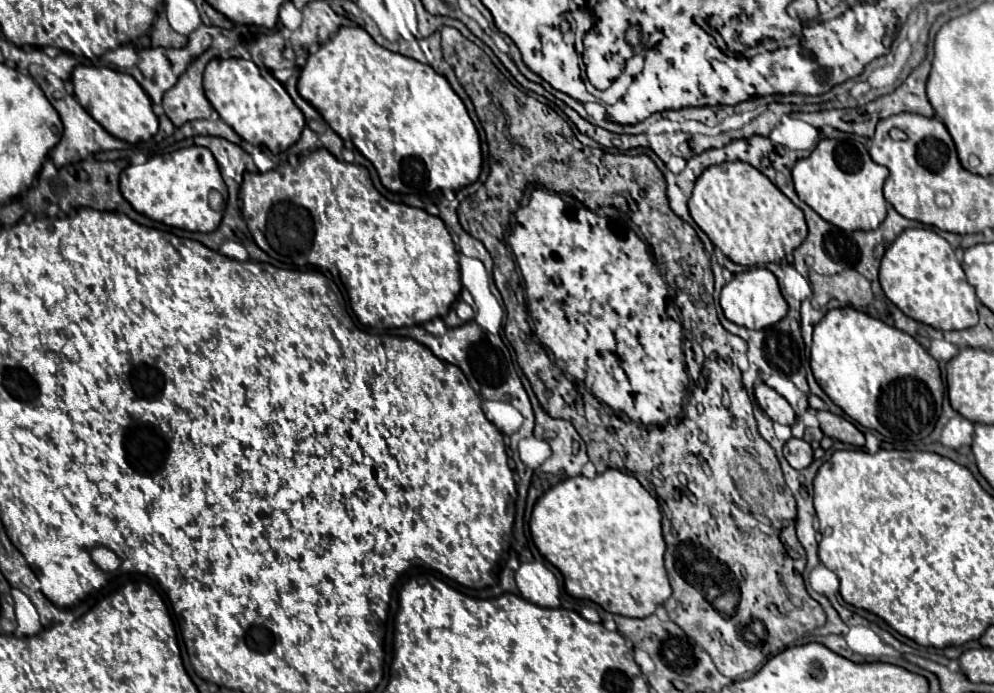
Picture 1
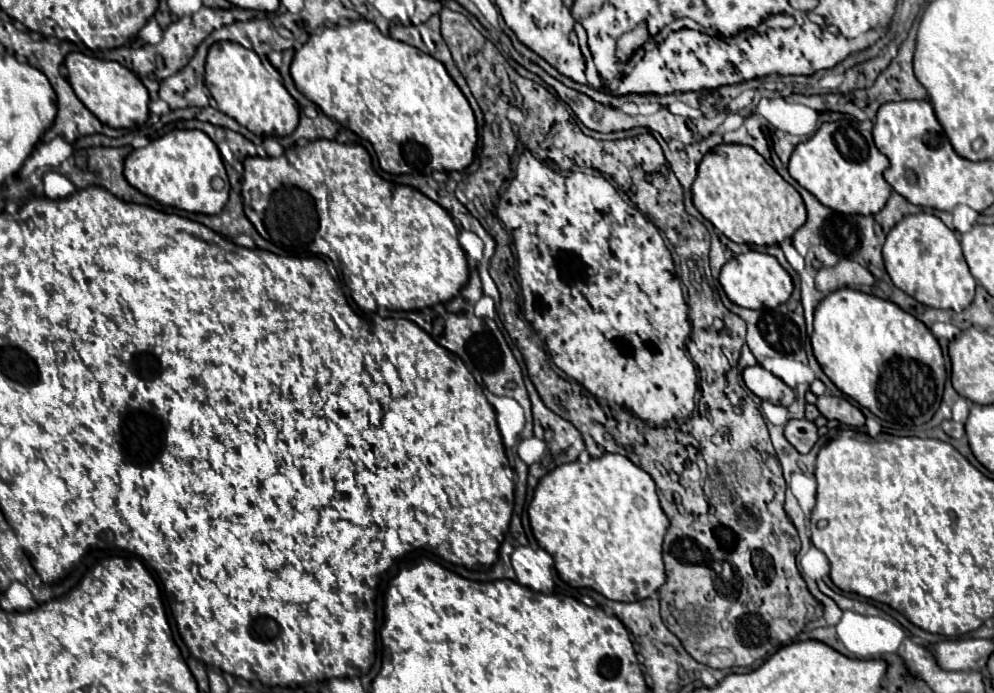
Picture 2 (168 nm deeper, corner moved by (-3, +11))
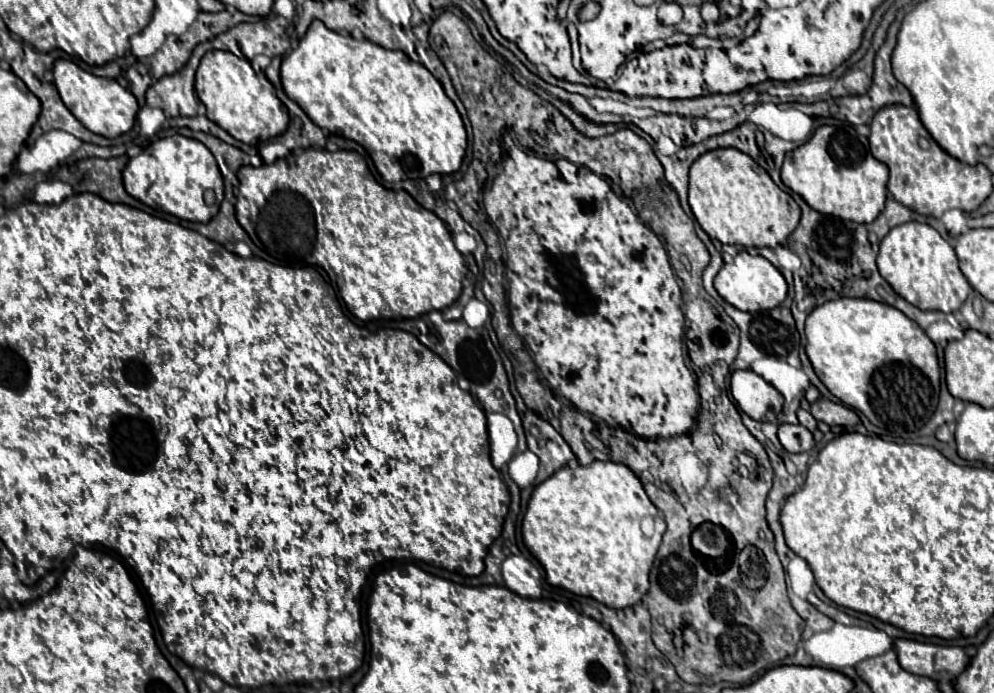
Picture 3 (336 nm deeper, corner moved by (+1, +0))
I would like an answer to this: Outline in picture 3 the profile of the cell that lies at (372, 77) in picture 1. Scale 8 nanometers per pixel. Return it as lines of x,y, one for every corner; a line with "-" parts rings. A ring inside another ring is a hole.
314,19
298,47
282,59
280,77
284,93
298,103
318,127
362,145
386,181
454,173
462,165
466,153
466,129
458,109
444,93
438,79
424,65
412,61
404,51
390,51
368,39
358,41
350,35
334,33
322,21

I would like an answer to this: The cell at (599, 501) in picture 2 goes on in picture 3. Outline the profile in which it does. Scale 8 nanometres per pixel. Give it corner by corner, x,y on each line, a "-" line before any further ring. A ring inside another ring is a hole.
592,461
586,467
578,465
576,469
558,469
534,489
522,521
524,545
544,567
546,581
550,585
592,597
612,609
626,609
642,601
650,587
648,573
664,531
666,523
656,517
656,507
648,499
640,479
626,465
612,461
-
644,517
654,517
654,533
650,537
640,529

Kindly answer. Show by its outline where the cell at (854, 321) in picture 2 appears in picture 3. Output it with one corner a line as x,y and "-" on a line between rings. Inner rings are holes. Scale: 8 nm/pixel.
840,297
814,307
806,317
806,355
818,379
834,397
838,397
844,405
862,411
874,425
882,429
896,431
898,435
910,435
924,427
936,411
940,391
936,347
924,329
918,327
918,323
892,305
872,299

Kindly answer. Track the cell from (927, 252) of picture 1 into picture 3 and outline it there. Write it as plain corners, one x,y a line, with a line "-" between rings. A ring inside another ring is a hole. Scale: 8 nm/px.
908,221
892,227
888,235
880,241
876,265
880,269
880,275
890,283
890,287
922,311
958,311
972,289
958,267
954,247
944,241
934,227
926,223

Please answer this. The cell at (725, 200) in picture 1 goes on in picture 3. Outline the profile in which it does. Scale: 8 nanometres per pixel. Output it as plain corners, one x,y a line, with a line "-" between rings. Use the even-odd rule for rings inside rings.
732,147
706,151
692,163
688,195
700,227
712,239
728,245
774,249
788,239
800,221
798,203
782,191
752,157

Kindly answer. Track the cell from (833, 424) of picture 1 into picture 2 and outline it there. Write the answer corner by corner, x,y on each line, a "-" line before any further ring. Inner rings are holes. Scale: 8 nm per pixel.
830,394
818,396
816,408
820,410
820,414
826,420
838,420
838,422
854,426
854,428
864,426
864,414
860,412
858,406
850,404
846,398
836,398
836,396
830,396

